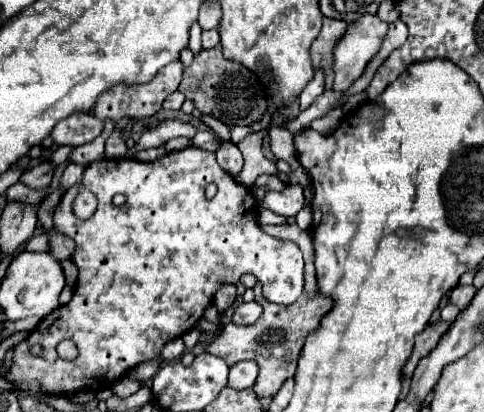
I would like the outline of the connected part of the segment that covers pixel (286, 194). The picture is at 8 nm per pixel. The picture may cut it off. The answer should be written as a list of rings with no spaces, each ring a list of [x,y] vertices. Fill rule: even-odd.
[[[285,186],[281,192],[267,190],[267,194],[261,200],[261,208],[267,208],[275,214],[281,214],[285,218],[297,216],[297,212],[303,208],[303,188],[301,186]]]

